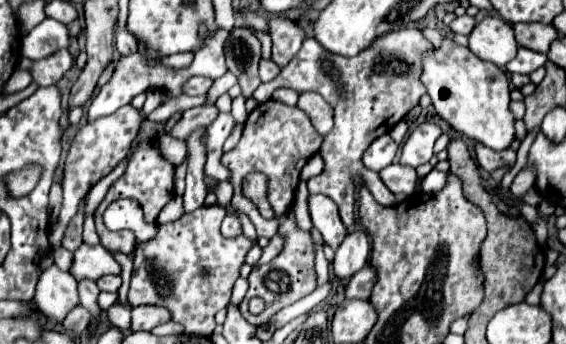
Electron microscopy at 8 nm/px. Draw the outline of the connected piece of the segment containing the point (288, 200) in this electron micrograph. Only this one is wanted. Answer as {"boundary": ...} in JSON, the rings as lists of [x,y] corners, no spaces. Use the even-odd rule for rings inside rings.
{"boundary":[[[275,100],[259,104],[249,114],[239,144],[233,150],[229,150],[221,156],[223,166],[227,166],[231,170],[231,180],[229,182],[235,188],[235,194],[233,194],[233,200],[231,200],[233,212],[225,216],[223,226],[221,226],[221,234],[227,236],[227,238],[241,236],[243,230],[241,230],[239,214],[245,214],[245,216],[249,216],[253,226],[257,228],[257,236],[273,238],[275,232],[277,232],[277,222],[275,220],[265,220],[259,214],[257,206],[243,194],[243,178],[245,178],[245,174],[251,174],[251,172],[261,172],[261,174],[267,176],[267,200],[271,202],[275,214],[279,216],[293,204],[293,196],[295,196],[295,188],[297,188],[297,182],[299,182],[301,168],[321,148],[321,142],[323,142],[323,138],[311,126],[311,122],[309,122],[307,114],[303,114],[303,110],[285,106],[281,102],[275,102]]]}

